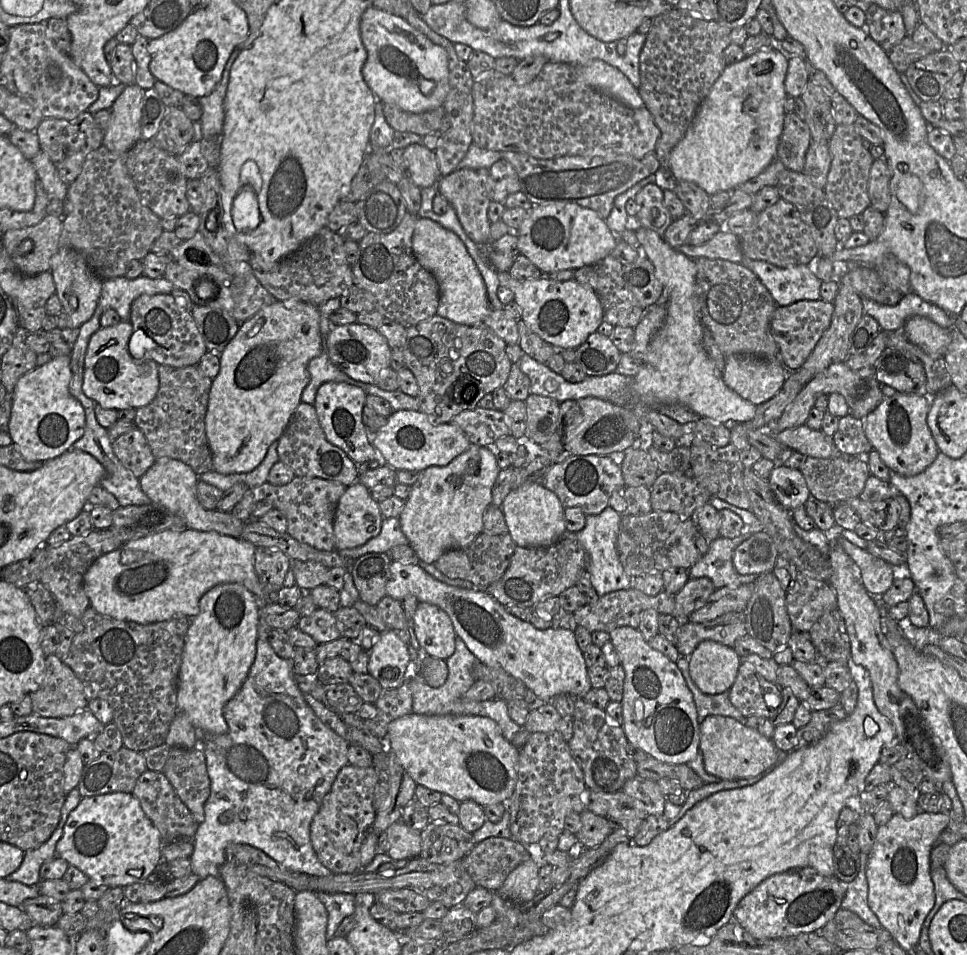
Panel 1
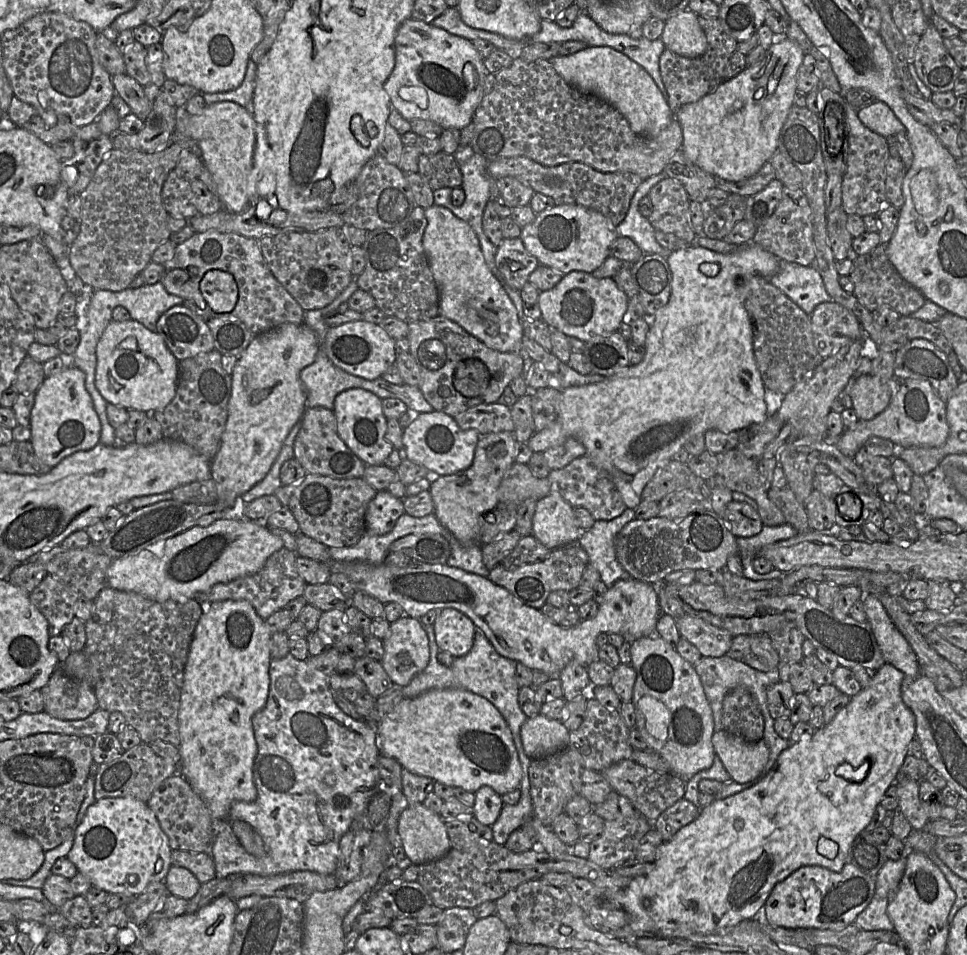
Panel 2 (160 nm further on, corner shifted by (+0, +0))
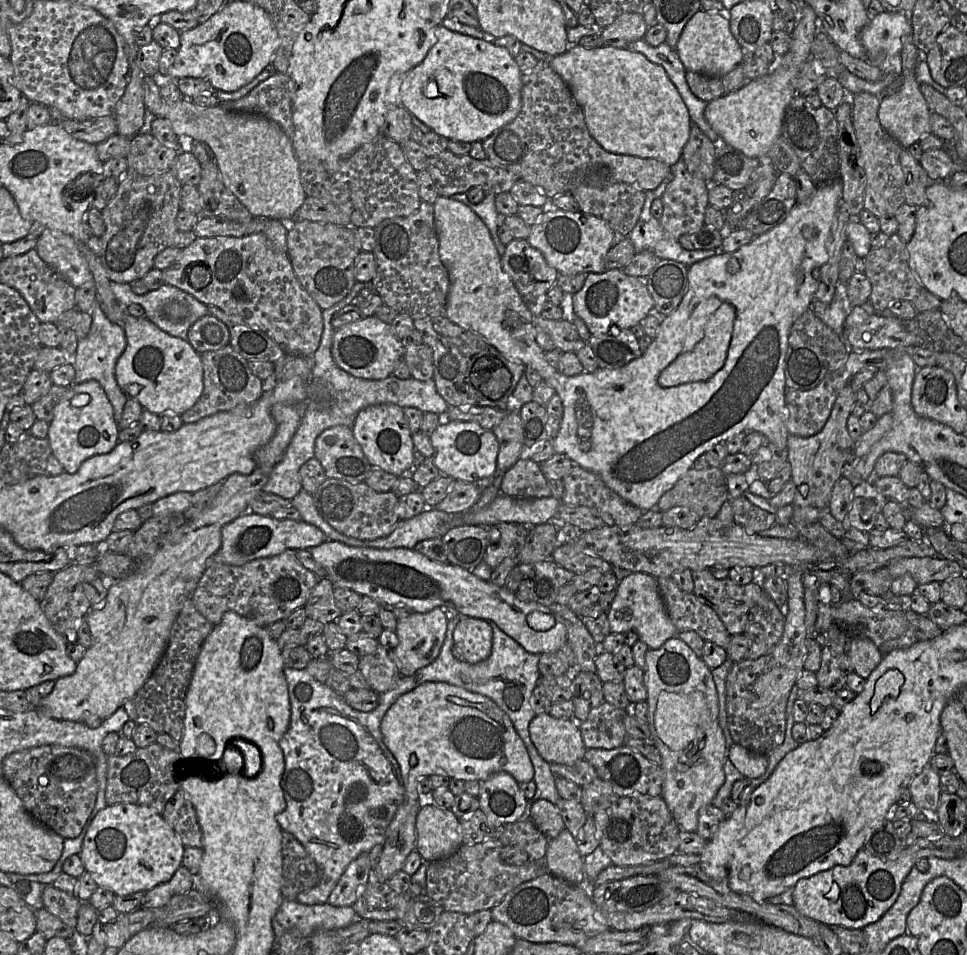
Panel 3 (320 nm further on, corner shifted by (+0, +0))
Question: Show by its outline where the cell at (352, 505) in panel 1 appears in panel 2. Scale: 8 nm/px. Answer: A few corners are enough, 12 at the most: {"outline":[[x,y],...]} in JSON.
{"outline":[[378,491],[365,513],[365,534],[389,533],[405,510],[402,499]]}

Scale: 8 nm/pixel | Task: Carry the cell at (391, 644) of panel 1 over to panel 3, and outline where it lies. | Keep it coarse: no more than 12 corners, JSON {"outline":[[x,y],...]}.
{"outline":[[440,607],[398,620],[401,677],[438,657],[448,619]]}

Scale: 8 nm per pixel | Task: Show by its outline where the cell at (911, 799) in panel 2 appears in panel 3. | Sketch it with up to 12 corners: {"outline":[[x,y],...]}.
{"outline":[[928,764],[907,790],[919,809],[936,811],[940,774]]}

